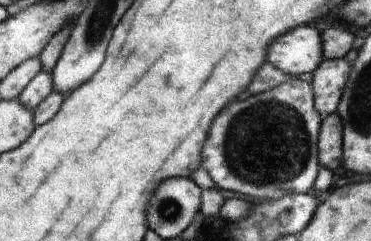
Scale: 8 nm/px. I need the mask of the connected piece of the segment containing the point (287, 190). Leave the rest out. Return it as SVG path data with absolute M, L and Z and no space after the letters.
M292 77L292 80L280 84L280 86L264 92L264 94L256 94L256 96L248 96L246 102L232 102L228 104L228 108L224 108L224 112L220 112L220 116L216 116L216 124L212 124L212 136L208 136L208 144L204 144L204 168L208 172L208 176L214 181L216 188L219 190L227 190L248 196L250 200L279 200L291 193L308 193L310 188L319 179L320 166L318 166L318 150L316 142L318 142L318 130L320 130L320 116L318 109L314 108L315 96L312 96L312 88L310 84L300 80L298 77Z

